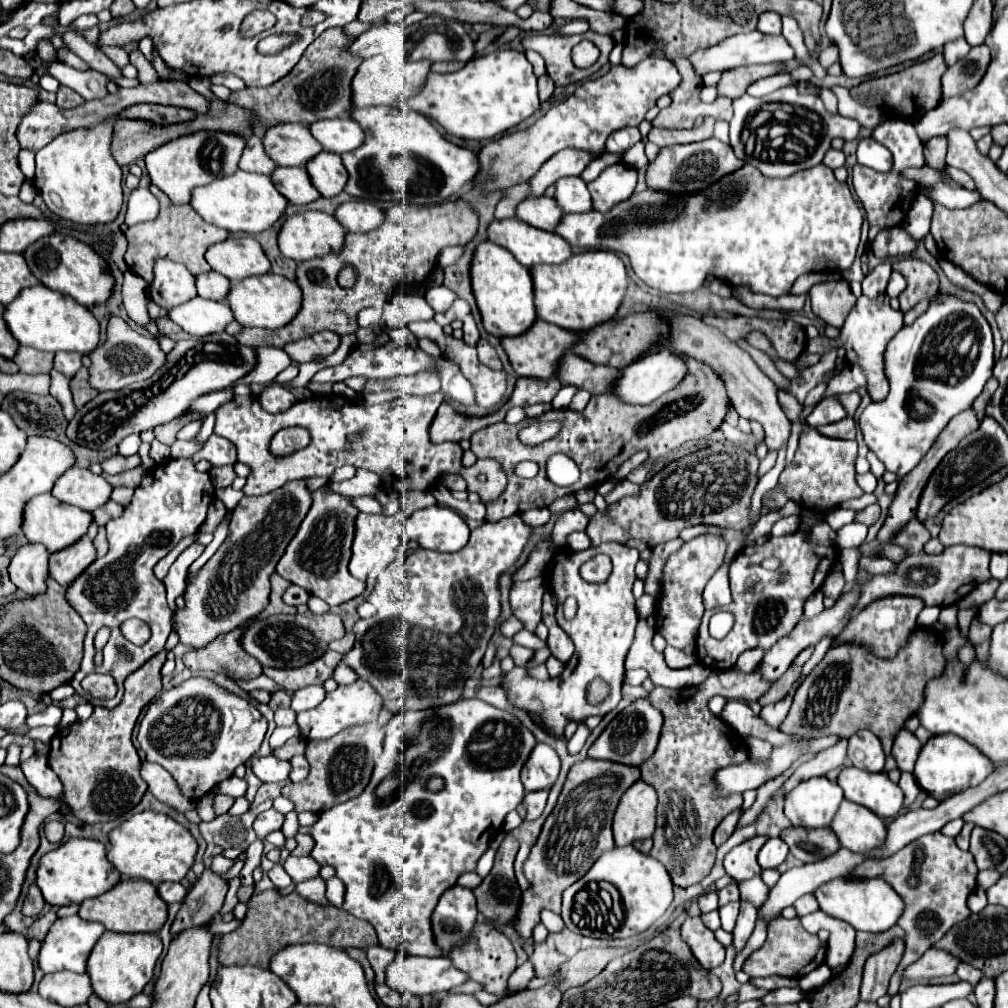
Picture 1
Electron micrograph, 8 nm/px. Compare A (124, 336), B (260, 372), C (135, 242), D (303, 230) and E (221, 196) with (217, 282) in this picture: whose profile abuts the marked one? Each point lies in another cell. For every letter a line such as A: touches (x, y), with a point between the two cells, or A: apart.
A: apart
B: apart
C: touches (202, 272)
D: apart
E: apart

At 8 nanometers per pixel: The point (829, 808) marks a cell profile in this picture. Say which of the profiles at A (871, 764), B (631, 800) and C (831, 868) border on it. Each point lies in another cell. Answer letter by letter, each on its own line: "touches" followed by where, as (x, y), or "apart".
A: apart
B: apart
C: apart

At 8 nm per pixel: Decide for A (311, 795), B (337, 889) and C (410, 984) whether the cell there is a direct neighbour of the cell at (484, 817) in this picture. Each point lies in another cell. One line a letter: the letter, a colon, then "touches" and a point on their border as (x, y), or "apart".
A: touches (350, 798)
B: touches (344, 889)
C: touches (419, 955)

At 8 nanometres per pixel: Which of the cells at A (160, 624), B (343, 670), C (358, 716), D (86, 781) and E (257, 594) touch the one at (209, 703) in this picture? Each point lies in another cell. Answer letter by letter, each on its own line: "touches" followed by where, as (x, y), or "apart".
A: apart
B: apart
C: apart
D: touches (155, 697)
E: apart

